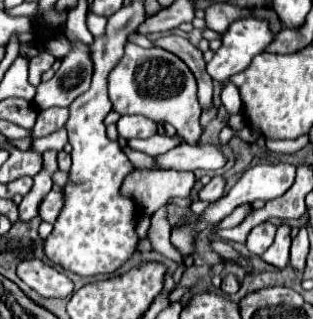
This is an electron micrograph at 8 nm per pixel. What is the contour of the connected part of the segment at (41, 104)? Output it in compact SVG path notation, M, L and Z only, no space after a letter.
M74 41L74 49L62 59L60 69L54 73L54 77L48 83L40 83L36 89L36 97L34 97L34 105L38 109L48 109L48 107L68 107L78 95L82 95L86 91L86 87L90 87L90 57L86 55L86 45Z

